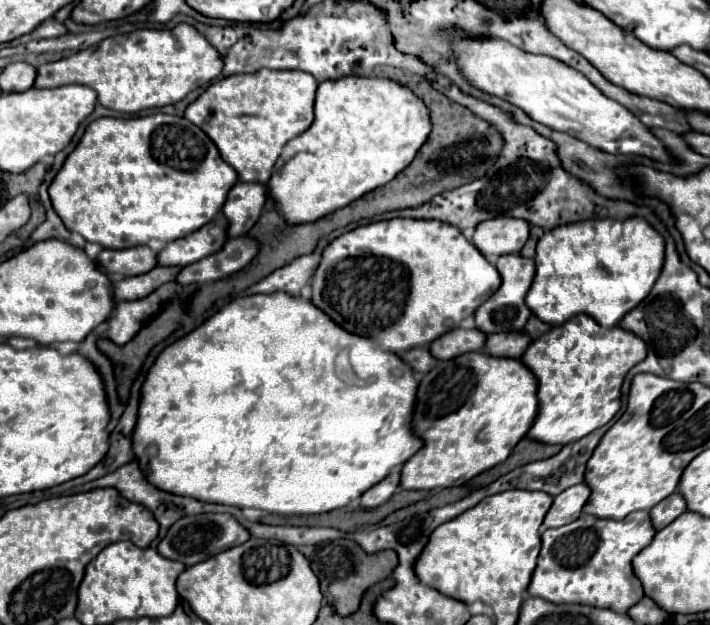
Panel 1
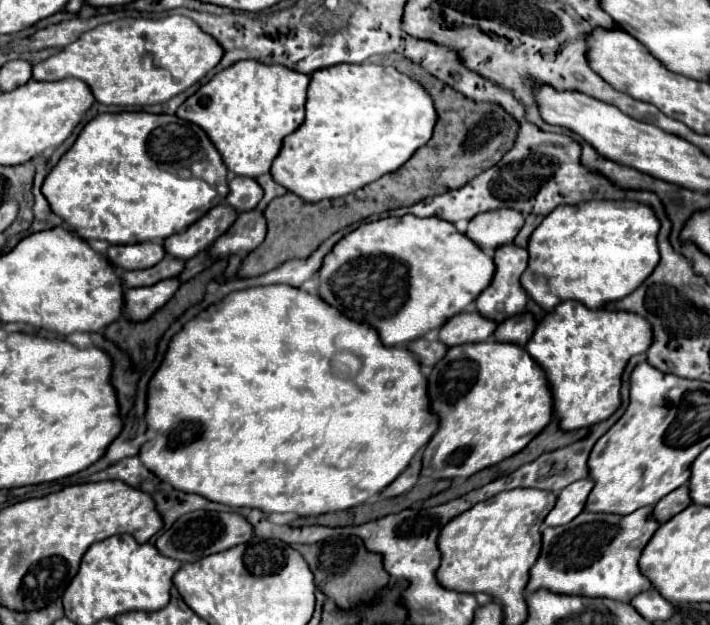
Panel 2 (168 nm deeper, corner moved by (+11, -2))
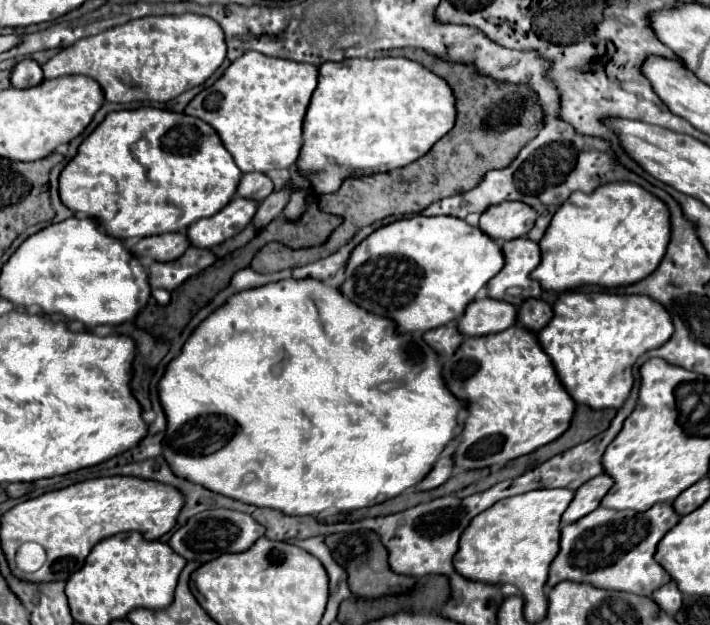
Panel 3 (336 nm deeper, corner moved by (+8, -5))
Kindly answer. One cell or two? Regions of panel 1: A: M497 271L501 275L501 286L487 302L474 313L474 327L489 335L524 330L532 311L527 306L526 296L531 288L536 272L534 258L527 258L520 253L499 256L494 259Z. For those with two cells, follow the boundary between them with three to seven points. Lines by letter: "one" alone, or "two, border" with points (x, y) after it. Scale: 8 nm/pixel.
A: one

